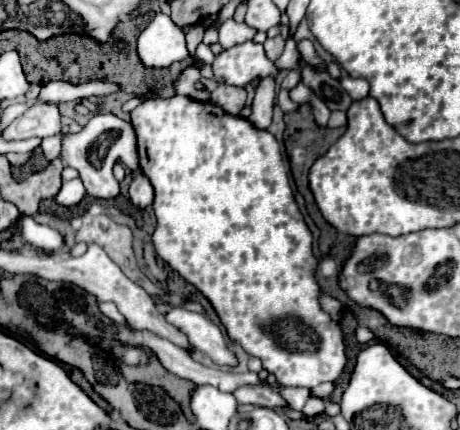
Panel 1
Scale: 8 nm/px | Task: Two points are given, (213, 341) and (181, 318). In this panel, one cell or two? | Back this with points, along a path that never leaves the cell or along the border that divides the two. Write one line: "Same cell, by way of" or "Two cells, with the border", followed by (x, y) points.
Same cell, by way of (203, 323)

